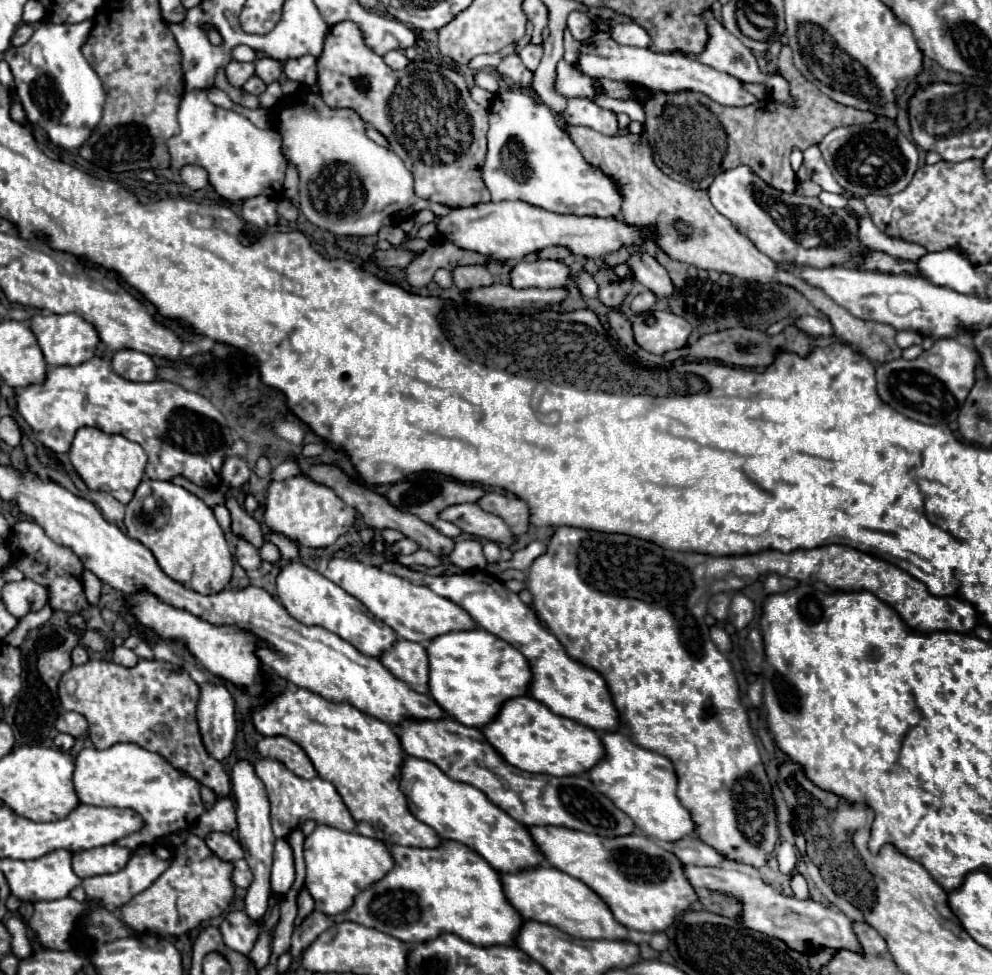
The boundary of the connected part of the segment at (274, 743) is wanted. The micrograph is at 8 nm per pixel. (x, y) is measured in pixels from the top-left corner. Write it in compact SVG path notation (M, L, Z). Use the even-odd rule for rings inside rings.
M284 736L262 738L256 744L256 750L264 758L272 758L272 760L282 762L288 770L292 770L300 778L314 778L316 776L316 770L314 770L310 758L306 756L306 752L298 744L294 744L292 740L288 740Z

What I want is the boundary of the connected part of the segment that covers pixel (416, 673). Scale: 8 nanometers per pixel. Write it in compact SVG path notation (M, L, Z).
M398 640L392 648L380 654L380 662L404 684L414 684L416 692L428 692L428 654L422 644Z

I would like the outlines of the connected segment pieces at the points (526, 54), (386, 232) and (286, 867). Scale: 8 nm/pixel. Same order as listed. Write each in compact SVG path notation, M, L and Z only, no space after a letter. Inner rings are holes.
M528 44L528 46L524 46L524 48L520 50L518 56L520 56L522 62L526 64L526 68L534 72L534 70L538 68L538 64L540 64L540 58L542 58L542 46L532 46L532 44Z
M384 226L384 230L380 230L378 238L388 240L392 246L402 246L404 244L404 232L398 226Z
M284 838L276 840L274 848L274 866L272 866L272 892L278 898L284 898L294 884L294 858L292 848Z

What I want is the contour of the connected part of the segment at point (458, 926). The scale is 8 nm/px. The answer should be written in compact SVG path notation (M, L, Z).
M444 840L436 848L388 844L388 850L394 858L394 868L382 880L362 890L348 910L336 916L314 910L304 918L304 922L292 934L294 956L300 956L300 950L306 950L316 936L328 930L328 926L344 920L390 934L404 944L418 944L446 932L456 934L476 946L514 942L522 918L508 904L502 892L500 874L492 870L488 862L480 858L480 854L454 840Z

